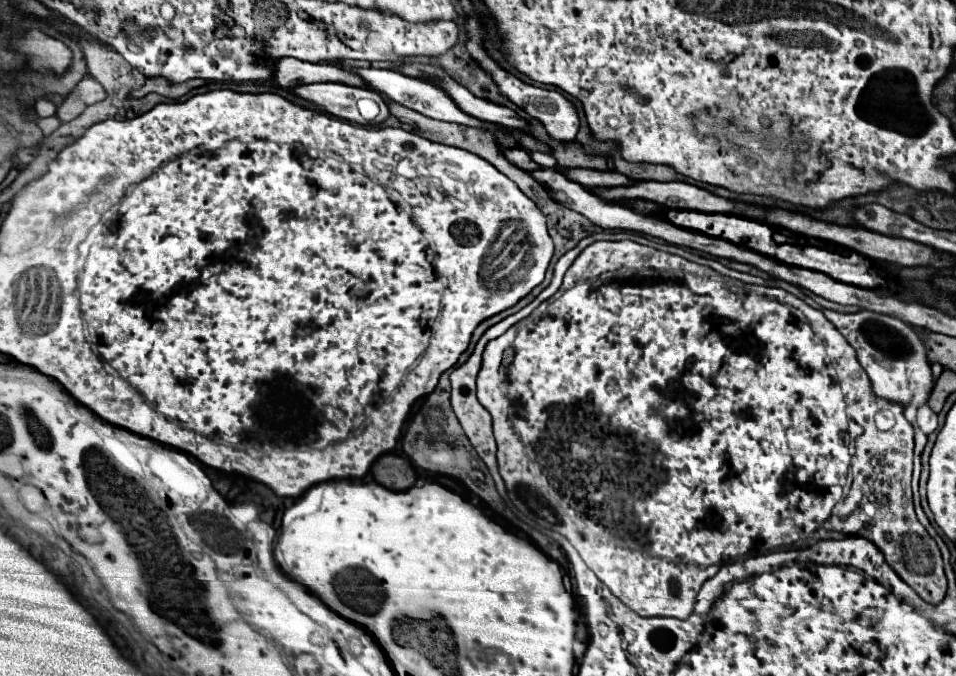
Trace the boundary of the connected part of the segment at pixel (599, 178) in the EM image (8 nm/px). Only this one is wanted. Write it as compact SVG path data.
M555 165L559 173L565 173L571 181L581 183L585 189L593 187L621 187L627 183L635 183L627 175L619 171L597 171L597 169L585 169L585 167L559 167Z

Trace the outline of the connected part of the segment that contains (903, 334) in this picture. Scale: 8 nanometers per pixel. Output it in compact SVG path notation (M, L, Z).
M823 309L823 313L857 351L857 359L867 371L875 395L905 405L905 417L915 429L915 455L919 457L927 443L927 435L917 427L917 409L929 401L933 391L933 371L931 363L927 363L927 347L923 347L923 339L919 339L917 331L911 325L891 315L879 315L867 309L861 309L857 313Z

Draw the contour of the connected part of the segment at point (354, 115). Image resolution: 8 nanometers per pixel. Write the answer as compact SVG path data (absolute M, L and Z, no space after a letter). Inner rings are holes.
M309 83L309 85L295 87L295 95L303 97L319 111L325 111L335 117L343 117L343 119L349 119L349 121L355 121L361 125L379 125L389 117L385 99L379 93L375 93L371 89L363 89L363 87L351 87L351 85L343 85L343 83ZM361 97L369 97L369 99L377 101L377 105L381 107L381 113L373 121L365 121L359 115L357 99L361 99Z

